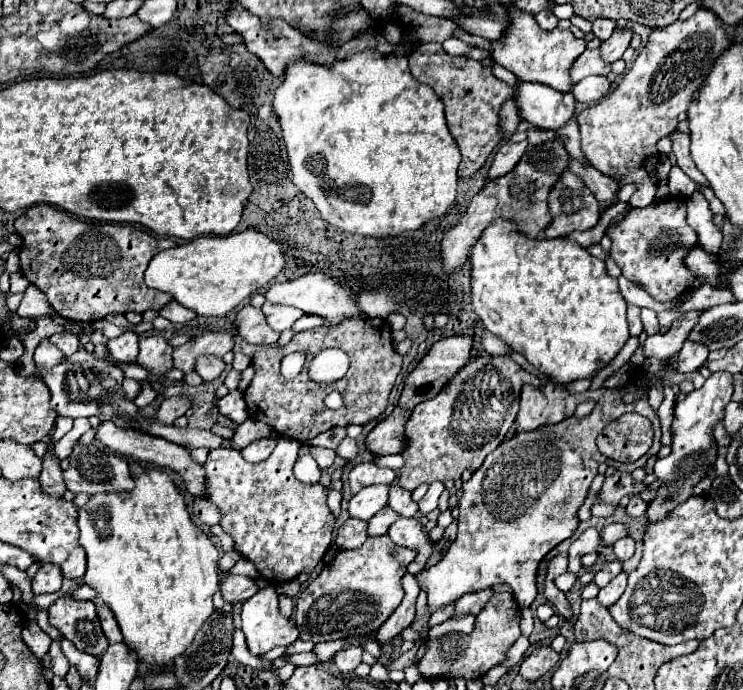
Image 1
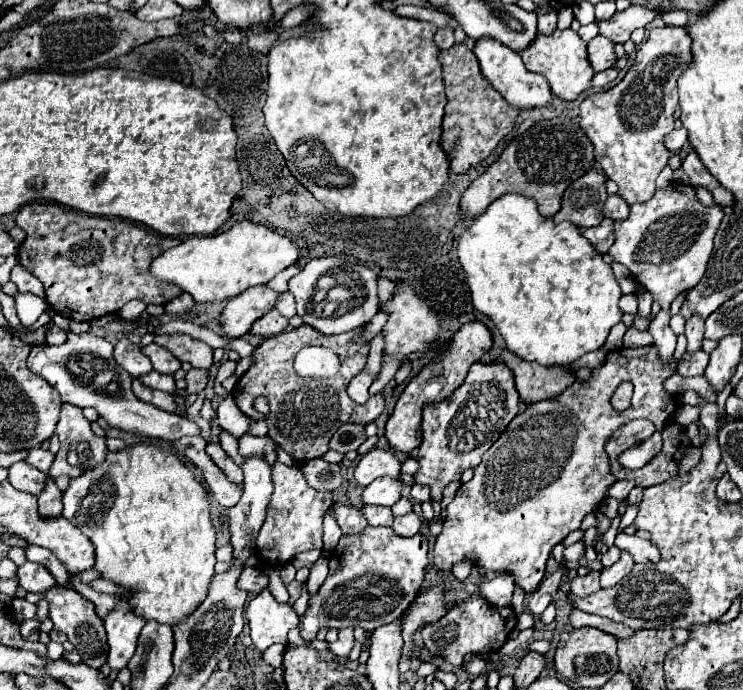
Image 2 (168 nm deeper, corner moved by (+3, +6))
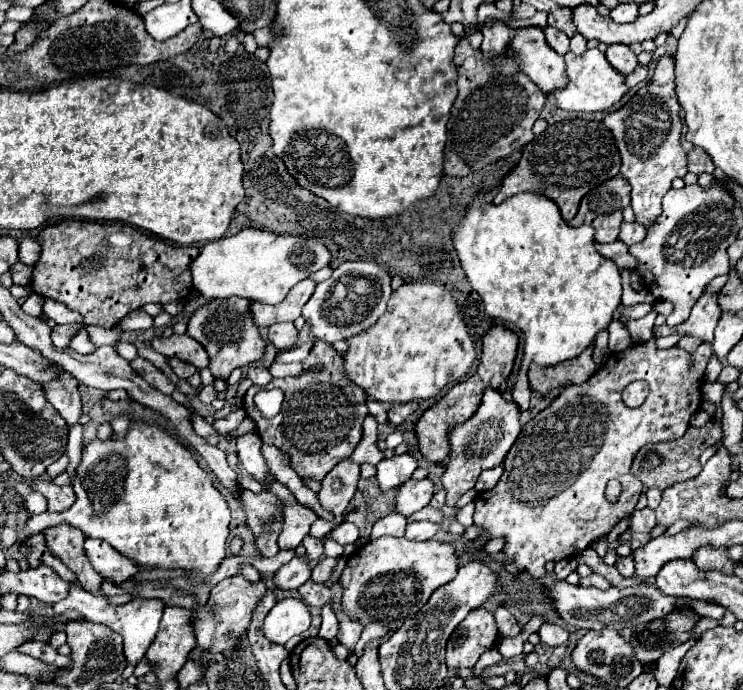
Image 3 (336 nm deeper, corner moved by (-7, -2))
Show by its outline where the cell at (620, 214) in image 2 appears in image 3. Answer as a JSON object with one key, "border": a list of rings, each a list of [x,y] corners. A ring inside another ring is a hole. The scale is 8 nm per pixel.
{"border":[[[622,222],[622,230],[620,230],[620,240],[624,240],[628,246],[642,242],[646,236],[646,228],[638,222]]]}

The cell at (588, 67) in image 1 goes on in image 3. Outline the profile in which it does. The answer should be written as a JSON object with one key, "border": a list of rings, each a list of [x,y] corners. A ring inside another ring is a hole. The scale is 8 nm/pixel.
{"border":[[[610,44],[606,50],[606,60],[624,76],[628,76],[638,66],[634,52],[624,44]]]}

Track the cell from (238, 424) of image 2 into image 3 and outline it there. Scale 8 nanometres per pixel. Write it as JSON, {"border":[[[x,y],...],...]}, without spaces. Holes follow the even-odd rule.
{"border":[[[256,430],[246,432],[246,434],[238,436],[238,440],[236,440],[236,454],[238,454],[242,466],[258,482],[262,482],[266,476],[270,476],[266,460],[260,454],[260,448],[262,448],[262,440]]]}

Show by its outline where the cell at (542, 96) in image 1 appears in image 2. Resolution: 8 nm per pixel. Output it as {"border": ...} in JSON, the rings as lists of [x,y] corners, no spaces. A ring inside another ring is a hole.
{"border":[[[484,36],[484,38],[476,40],[472,52],[476,54],[476,58],[480,62],[480,70],[486,76],[486,80],[490,80],[490,84],[494,88],[498,88],[498,92],[502,92],[502,96],[510,104],[514,104],[518,108],[540,108],[554,98],[554,96],[550,96],[550,86],[546,84],[546,78],[538,76],[534,72],[528,72],[520,54],[506,48],[502,42]]]}

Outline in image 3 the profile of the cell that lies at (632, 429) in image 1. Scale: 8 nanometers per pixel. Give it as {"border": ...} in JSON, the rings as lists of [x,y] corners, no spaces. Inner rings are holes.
{"border":[[[710,420],[704,428],[688,428],[688,432],[686,432],[680,440],[670,440],[670,442],[649,444],[643,447],[633,460],[632,474],[636,474],[646,488],[660,488],[660,490],[664,490],[664,488],[668,488],[668,486],[672,486],[672,484],[690,480],[690,478],[694,478],[694,476],[702,470],[702,464],[700,464],[700,460],[698,460],[700,454],[702,454],[708,446],[712,446],[712,444],[716,444],[716,442],[720,442],[720,440],[722,440],[722,428],[720,428],[720,422],[716,422],[716,420]],[[650,451],[656,451],[662,454],[664,464],[662,464],[660,468],[648,472],[648,474],[642,474],[642,472],[640,472],[640,463],[643,457]]]}

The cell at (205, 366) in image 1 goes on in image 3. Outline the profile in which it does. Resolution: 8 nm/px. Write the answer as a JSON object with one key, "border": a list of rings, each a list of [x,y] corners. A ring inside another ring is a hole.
{"border":[[[172,334],[168,338],[154,338],[152,340],[152,348],[156,352],[164,354],[166,358],[174,356],[174,358],[178,358],[182,362],[194,364],[198,370],[208,366],[208,354],[206,354],[206,350],[196,340],[192,340],[186,334],[182,334],[182,336]]]}

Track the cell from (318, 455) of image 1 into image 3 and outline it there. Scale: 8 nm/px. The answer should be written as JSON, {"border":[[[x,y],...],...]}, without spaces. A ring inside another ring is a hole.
{"border":[[[368,414],[366,420],[364,420],[364,436],[360,440],[360,444],[356,446],[356,450],[352,452],[350,460],[356,462],[356,464],[362,464],[362,462],[368,462],[368,464],[378,464],[384,454],[382,450],[376,448],[376,426],[378,426],[378,420],[374,414]]]}

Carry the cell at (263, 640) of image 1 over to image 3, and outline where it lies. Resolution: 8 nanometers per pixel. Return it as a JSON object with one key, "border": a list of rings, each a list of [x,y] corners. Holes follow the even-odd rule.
{"border":[[[284,598],[264,618],[264,636],[272,644],[286,644],[292,636],[310,628],[310,610],[302,600]]]}

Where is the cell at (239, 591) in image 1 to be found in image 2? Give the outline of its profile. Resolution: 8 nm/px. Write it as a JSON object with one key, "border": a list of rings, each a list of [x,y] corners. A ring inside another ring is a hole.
{"border":[[[246,566],[240,580],[238,580],[238,586],[246,592],[256,592],[260,594],[266,586],[268,586],[268,574],[262,572],[260,568],[250,568]]]}

